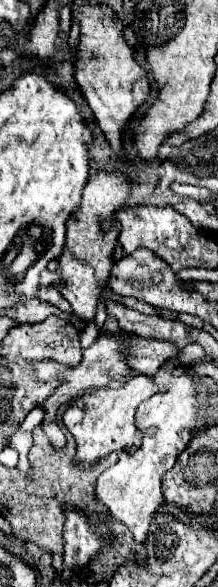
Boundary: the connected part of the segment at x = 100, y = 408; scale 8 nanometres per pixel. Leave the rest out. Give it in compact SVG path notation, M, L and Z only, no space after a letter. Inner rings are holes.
M129 378L125 386L113 390L89 390L81 398L73 400L73 404L63 412L63 424L77 440L77 464L91 466L97 458L107 456L111 452L135 448L139 444L139 430L135 424L137 406L155 394L155 384L151 378Z

